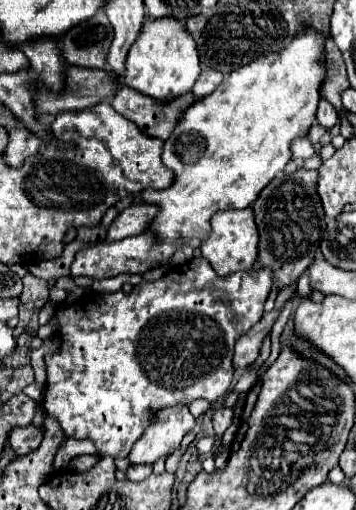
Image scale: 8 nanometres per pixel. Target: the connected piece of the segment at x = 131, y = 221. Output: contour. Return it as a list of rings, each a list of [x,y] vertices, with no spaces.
[[[133,202],[113,220],[113,224],[107,230],[105,240],[115,242],[115,240],[123,240],[127,236],[137,236],[139,232],[145,232],[155,210],[157,210],[155,206],[147,206],[143,202]]]

